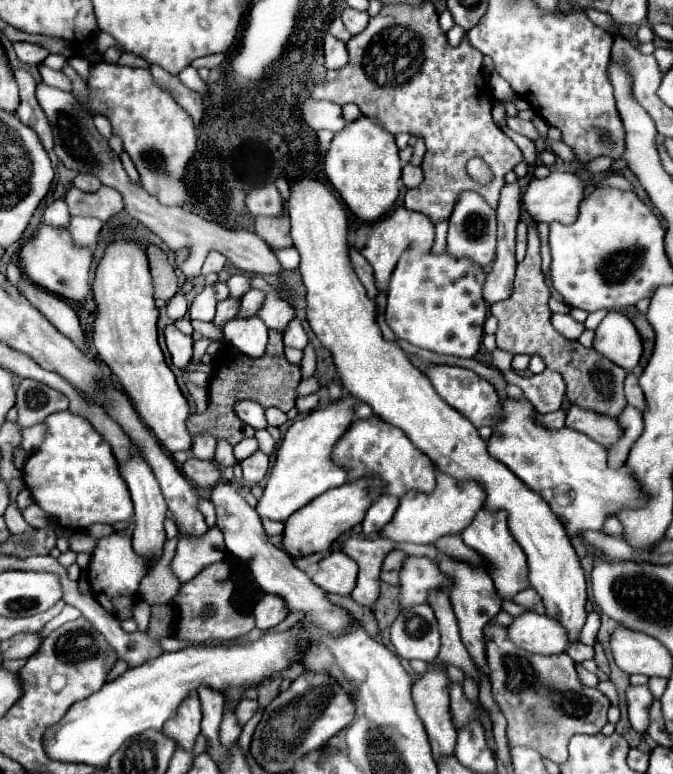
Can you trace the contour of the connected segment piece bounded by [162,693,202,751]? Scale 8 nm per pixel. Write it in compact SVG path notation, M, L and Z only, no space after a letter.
M190 695L178 709L176 717L170 719L164 725L164 735L176 741L176 747L184 749L184 751L192 751L194 743L200 735L200 719L202 719L202 711L200 711L200 701L198 695Z

